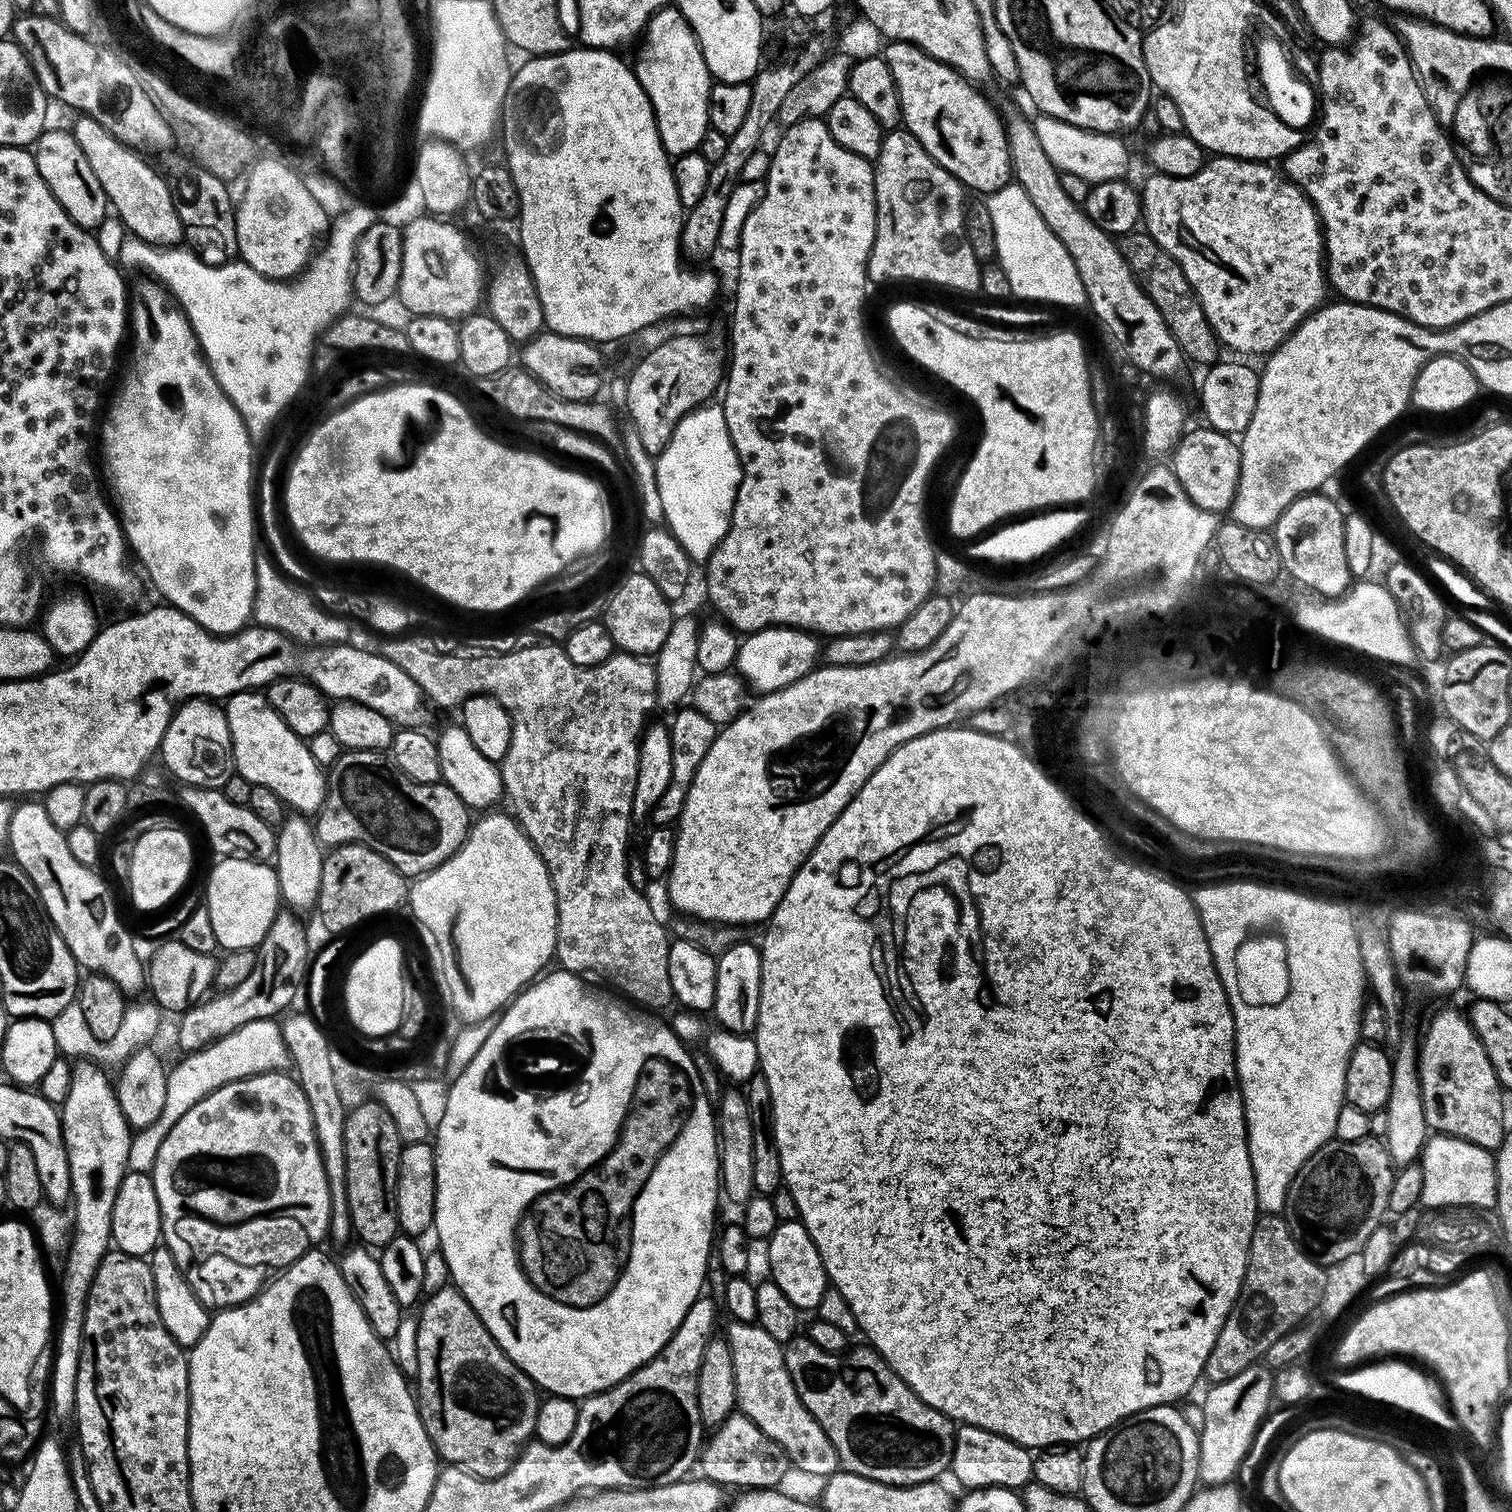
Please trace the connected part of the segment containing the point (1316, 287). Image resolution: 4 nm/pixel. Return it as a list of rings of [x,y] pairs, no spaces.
[[[1216,156],[1209,159],[1204,168],[1190,178],[1152,174],[1140,192],[1140,207],[1143,227],[1148,235],[1154,238],[1154,242],[1158,242],[1158,246],[1162,246],[1162,250],[1166,250],[1166,254],[1170,254],[1170,258],[1174,258],[1178,266],[1182,266],[1182,274],[1186,274],[1190,286],[1196,291],[1196,297],[1200,300],[1206,318],[1221,345],[1225,349],[1233,348],[1234,351],[1241,352],[1241,357],[1260,355],[1263,357],[1265,354],[1271,354],[1306,317],[1312,315],[1325,303],[1324,295],[1329,295],[1330,285],[1326,279],[1326,249],[1320,215],[1316,212],[1316,207],[1308,201],[1306,193],[1293,180],[1288,179],[1279,167],[1271,163],[1237,160],[1235,156]]]

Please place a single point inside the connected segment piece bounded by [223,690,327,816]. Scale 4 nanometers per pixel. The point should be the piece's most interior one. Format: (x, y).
(265, 751)

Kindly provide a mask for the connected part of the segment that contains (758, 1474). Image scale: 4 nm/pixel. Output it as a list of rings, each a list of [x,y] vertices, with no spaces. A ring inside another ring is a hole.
[[[733,1414],[722,1422],[703,1441],[702,1451],[698,1457],[698,1468],[704,1472],[703,1479],[713,1480],[721,1486],[733,1484],[736,1490],[751,1490],[753,1488],[778,1488],[782,1476],[790,1467],[788,1456],[757,1426],[749,1416]]]

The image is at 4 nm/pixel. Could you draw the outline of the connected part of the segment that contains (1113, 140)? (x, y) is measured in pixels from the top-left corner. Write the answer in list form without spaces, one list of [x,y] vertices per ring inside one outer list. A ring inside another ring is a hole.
[[[1040,114],[1037,117],[1034,123],[1038,142],[1042,142],[1046,158],[1050,158],[1052,165],[1060,172],[1078,174],[1078,178],[1086,178],[1089,185],[1118,180],[1125,175],[1124,171],[1128,168],[1128,148],[1120,141],[1123,139],[1119,135],[1090,132],[1087,128],[1067,124],[1053,116]]]

